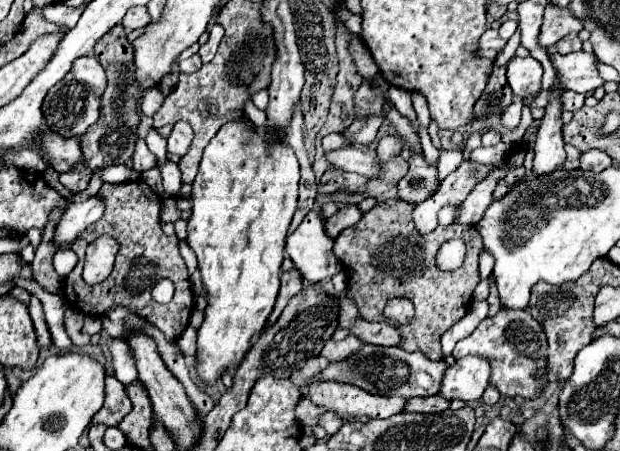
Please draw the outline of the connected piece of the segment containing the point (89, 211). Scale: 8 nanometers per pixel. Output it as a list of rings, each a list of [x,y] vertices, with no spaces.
[[[92,197],[88,201],[82,201],[82,203],[70,203],[70,207],[60,217],[60,221],[56,225],[56,231],[54,231],[54,237],[52,237],[52,245],[56,247],[56,251],[70,249],[70,245],[102,213],[104,213],[104,203],[96,197]]]

